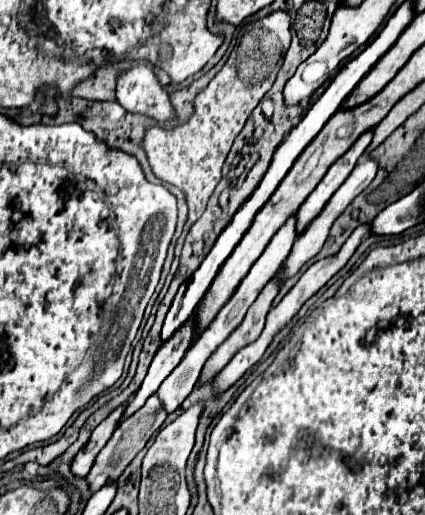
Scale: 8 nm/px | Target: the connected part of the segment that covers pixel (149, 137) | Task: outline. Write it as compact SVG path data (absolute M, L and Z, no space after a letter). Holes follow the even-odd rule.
M272 12L270 16L250 22L240 30L238 46L232 50L230 58L222 66L222 70L214 76L214 80L196 96L194 100L194 116L186 122L180 124L172 130L164 128L150 128L144 138L144 148L146 156L150 160L150 166L158 178L164 182L170 182L178 186L180 190L186 192L188 198L188 222L184 226L184 232L176 244L176 254L172 262L172 270L168 280L174 276L178 270L180 262L180 250L184 244L184 238L190 230L190 226L202 216L206 210L206 202L210 194L214 192L216 184L220 182L220 170L222 164L232 148L232 142L244 128L250 112L258 102L264 98L264 94L270 90L270 86L276 80L278 66L282 66L282 58L286 54L286 48L290 46L291 35L291 17L286 12ZM174 160L178 168L174 168Z

